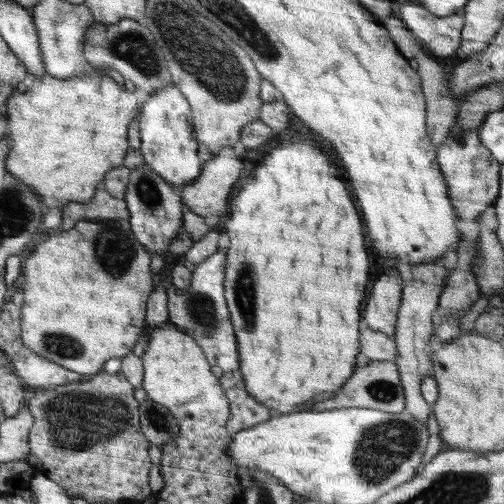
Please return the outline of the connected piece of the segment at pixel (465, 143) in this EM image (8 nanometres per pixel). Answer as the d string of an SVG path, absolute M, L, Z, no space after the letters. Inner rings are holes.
M455 123L446 140L437 149L437 160L448 187L448 198L456 216L462 220L478 219L499 197L500 167L491 152L480 142L478 128L463 130Z

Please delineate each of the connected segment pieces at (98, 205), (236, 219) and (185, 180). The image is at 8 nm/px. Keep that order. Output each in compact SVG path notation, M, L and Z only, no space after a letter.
M99 187L95 196L86 202L71 202L64 206L64 216L61 226L63 231L74 228L80 221L104 221L116 218L130 217L127 202L112 196L104 188Z
M294 137L292 142L292 145L278 144L278 147L272 149L268 155L264 157L262 162L258 162L258 165L255 167L256 170L252 171L250 176L246 178L246 183L242 184L242 188L240 188L238 194L232 197L232 201L229 202L229 219L226 223L226 234L228 234L230 238L230 248L228 248L228 252L224 250L226 256L228 256L228 266L225 268L226 278L223 284L224 296L230 313L230 320L234 329L234 334L236 334L235 337L240 363L239 369L242 373L242 378L244 379L245 389L256 402L267 406L270 411L280 415L294 412L304 412L304 410L312 410L312 408L308 408L308 406L312 406L314 402L322 402L322 400L332 398L332 396L334 396L342 388L342 386L346 384L348 378L352 376L352 373L356 369L356 356L360 354L360 345L358 340L358 336L360 336L358 326L362 324L362 320L360 320L360 306L362 306L362 300L364 300L364 296L366 296L366 284L368 284L368 280L370 280L370 262L368 262L368 252L366 252L366 248L364 248L364 230L362 230L362 218L360 218L360 216L358 216L358 212L356 212L356 206L354 206L352 194L350 194L350 190L348 190L346 182L342 180L342 174L340 174L340 170L338 170L338 164L332 160L332 154L330 154L330 152L326 152L326 150L322 148L322 144L320 144L320 142L316 142L316 140L310 139L308 142L306 142L306 144L300 144L300 142L302 142L302 137Z
M170 84L150 94L150 99L145 102L138 120L140 150L145 164L151 166L168 184L178 188L194 182L204 165L204 161L197 155L199 142L196 140L191 119L192 112L188 100L175 84Z

